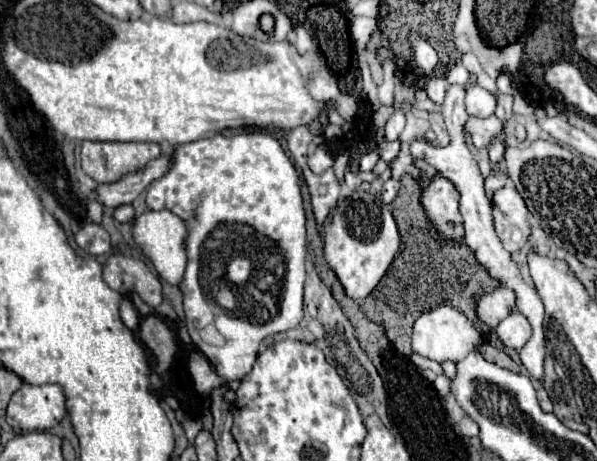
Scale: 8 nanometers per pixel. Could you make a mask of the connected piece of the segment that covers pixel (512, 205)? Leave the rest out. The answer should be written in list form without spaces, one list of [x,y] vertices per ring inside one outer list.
[[[510,185],[494,193],[492,215],[500,241],[510,253],[516,253],[530,239],[528,209],[520,193]]]

